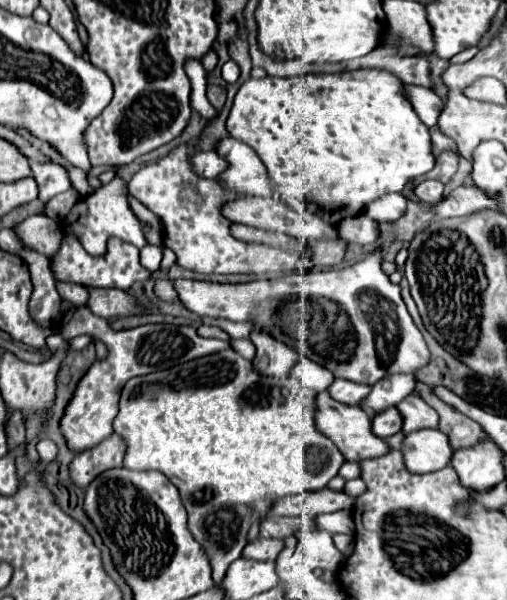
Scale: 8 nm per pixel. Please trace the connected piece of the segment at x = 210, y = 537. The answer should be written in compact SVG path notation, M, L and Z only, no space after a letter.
M233 348L177 364L147 376L137 376L123 386L119 414L113 422L117 434L127 442L123 466L131 470L161 470L181 494L189 514L189 528L203 544L215 584L221 584L233 560L247 544L245 524L259 522L283 496L321 490L337 476L345 456L315 426L315 396L285 398L279 392L279 378L255 372L253 364Z

